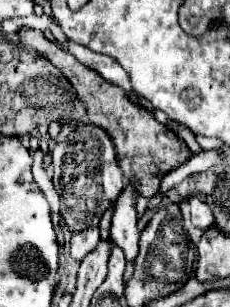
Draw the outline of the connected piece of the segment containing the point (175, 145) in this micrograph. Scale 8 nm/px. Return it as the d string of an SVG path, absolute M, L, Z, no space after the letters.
M21 28L21 30L17 30L17 36L23 46L29 46L37 54L43 54L45 58L49 58L49 62L53 62L53 66L57 66L63 72L63 76L75 88L77 98L85 104L87 118L93 124L109 130L109 134L117 146L117 158L121 162L121 168L137 182L137 190L141 196L147 196L147 198L155 196L159 192L161 178L167 172L175 170L177 166L185 164L193 156L191 150L187 148L187 144L177 134L173 134L163 124L159 124L147 110L139 108L137 104L131 104L127 98L127 92L123 88L103 80L95 70L83 66L73 54L69 54L61 46L53 44L51 40L47 40L43 36L43 32L37 32L31 28Z

